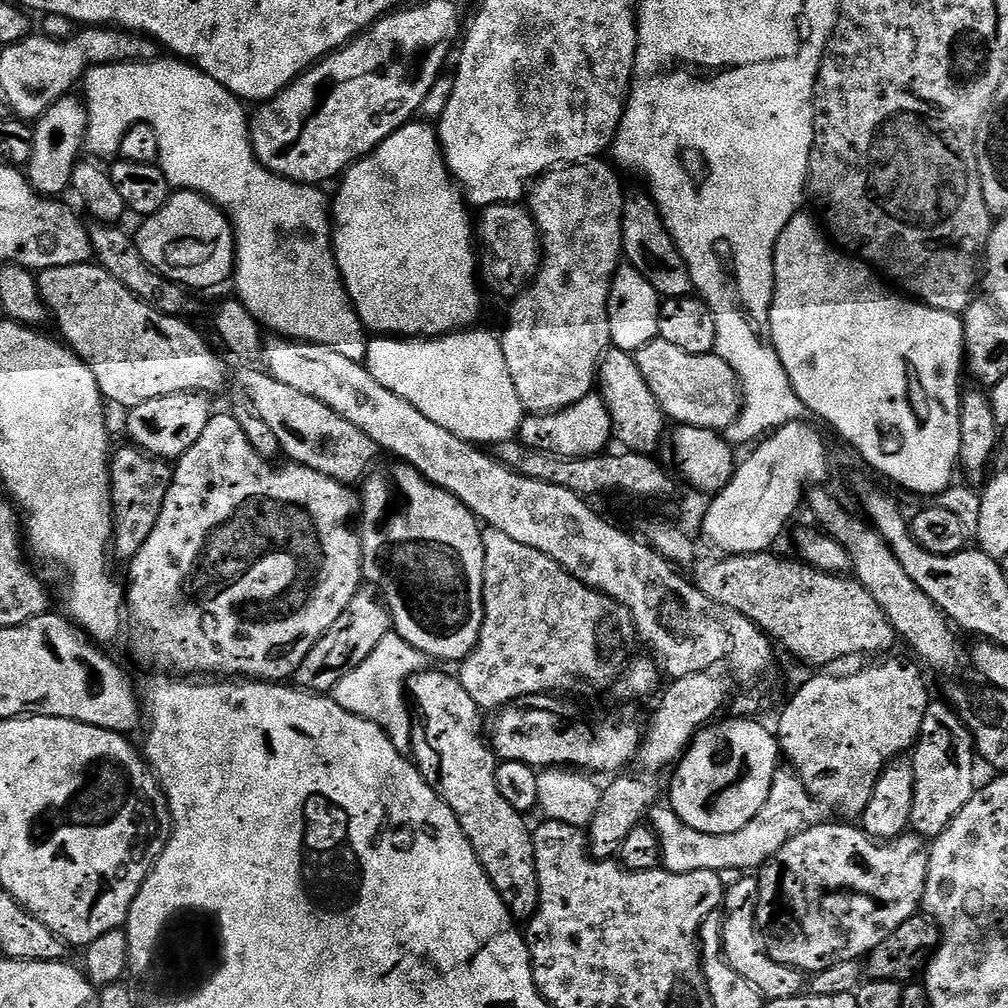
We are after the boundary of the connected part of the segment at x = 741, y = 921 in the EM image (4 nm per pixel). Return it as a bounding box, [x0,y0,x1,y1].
[724,878,806,1001]

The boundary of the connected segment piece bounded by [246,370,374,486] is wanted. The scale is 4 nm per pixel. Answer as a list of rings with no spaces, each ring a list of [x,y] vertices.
[[[259,371],[249,374],[246,391],[260,417],[278,438],[280,452],[288,455],[285,457],[291,463],[306,466],[318,474],[326,474],[340,484],[359,485],[373,467],[372,440],[366,438],[366,434],[362,434],[354,422],[346,422],[346,418],[334,414],[326,402],[318,402],[318,398],[302,394],[302,390],[286,386],[286,382],[278,382],[278,378],[269,376],[267,371]]]

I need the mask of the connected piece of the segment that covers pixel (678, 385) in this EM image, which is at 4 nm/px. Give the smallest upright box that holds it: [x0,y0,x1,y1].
[634,338,740,433]

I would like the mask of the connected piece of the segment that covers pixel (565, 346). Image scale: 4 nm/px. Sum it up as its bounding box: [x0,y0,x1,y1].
[500,162,626,414]

